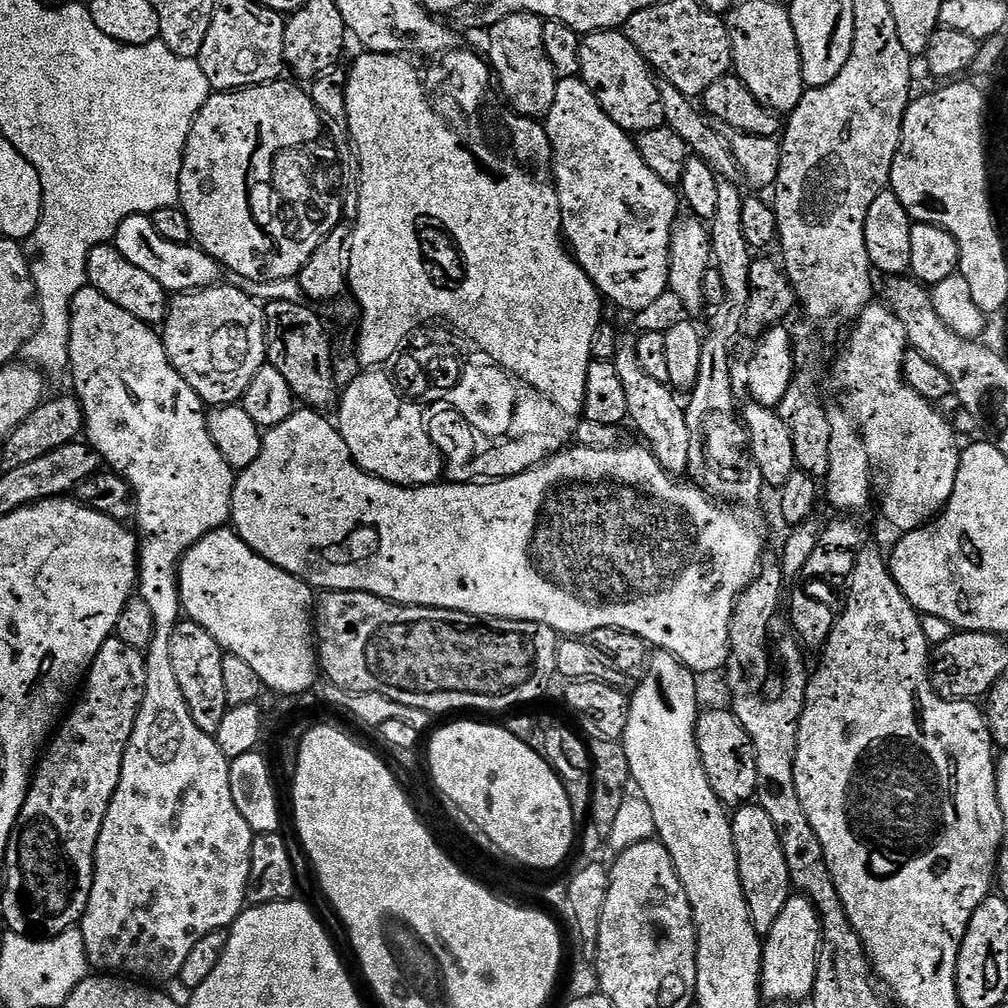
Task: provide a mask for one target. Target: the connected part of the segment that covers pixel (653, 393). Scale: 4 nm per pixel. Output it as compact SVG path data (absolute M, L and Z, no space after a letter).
M631 335L619 337L614 363L618 370L618 379L622 382L622 390L626 390L628 420L636 423L637 430L644 435L643 443L656 455L662 470L673 478L683 477L683 472L689 471L690 442L694 435L688 425L685 405L676 401L677 393L668 384L658 382L658 378L650 378L650 374L642 370L638 362L636 342Z

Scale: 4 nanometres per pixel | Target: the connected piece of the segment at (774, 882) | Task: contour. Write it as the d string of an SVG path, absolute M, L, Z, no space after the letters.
M742 804L731 813L730 819L742 894L746 894L750 922L756 933L763 938L772 929L778 914L782 914L782 906L786 906L788 897L794 892L790 870L786 870L786 854L782 854L782 842L778 842L778 830L774 830L770 814L766 814L760 804Z

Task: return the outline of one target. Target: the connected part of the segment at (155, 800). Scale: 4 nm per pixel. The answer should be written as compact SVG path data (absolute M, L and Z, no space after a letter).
M85 286L74 294L72 299L72 321L70 322L70 346L68 347L68 368L72 372L74 395L80 401L84 412L84 432L87 443L92 445L101 461L111 471L117 472L132 488L132 498L136 502L134 524L140 527L138 536L138 594L150 606L154 617L154 638L150 638L150 646L144 652L146 662L146 690L142 694L142 706L138 710L138 718L134 722L134 730L130 734L130 742L126 746L126 754L122 762L122 774L118 782L118 790L114 790L114 798L108 803L106 818L102 822L102 834L98 834L96 847L96 869L94 882L90 890L88 908L78 927L84 935L84 945L88 955L88 963L97 973L119 974L136 982L147 982L152 986L167 985L169 980L175 980L182 970L182 962L194 950L194 945L206 938L211 932L223 932L231 929L232 923L238 919L246 907L248 899L248 879L250 878L250 850L252 849L253 830L238 814L238 806L234 806L234 798L230 794L230 761L218 750L215 735L198 730L194 718L188 709L186 698L182 698L182 686L178 686L178 674L174 674L174 658L172 657L172 635L176 625L181 623L182 609L180 607L180 582L178 569L180 560L206 534L217 532L232 519L232 491L236 485L237 473L218 454L218 446L214 446L214 438L210 438L206 405L200 395L174 370L170 358L164 349L164 341L158 335L155 327L143 324L134 314L122 310L122 306L114 306L110 298L98 294L91 286Z

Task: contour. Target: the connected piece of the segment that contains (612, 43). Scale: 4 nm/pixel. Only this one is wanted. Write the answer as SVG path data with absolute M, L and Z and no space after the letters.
M623 31L589 32L581 39L579 79L583 80L586 86L590 86L602 110L606 110L606 114L610 114L610 118L618 122L618 126L622 126L625 132L639 134L646 130L665 127L662 98L658 94L656 85L657 77L644 61L639 50L624 37Z

